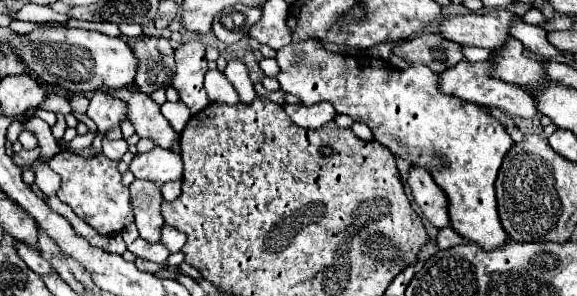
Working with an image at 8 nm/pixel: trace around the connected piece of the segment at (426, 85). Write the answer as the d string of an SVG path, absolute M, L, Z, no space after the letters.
M309 39L301 43L290 43L278 51L278 83L280 89L292 93L302 99L304 105L314 105L320 101L334 103L338 113L352 117L358 123L364 123L372 129L376 141L388 147L394 155L406 157L408 163L424 167L430 171L434 183L448 197L448 215L450 227L470 243L476 243L484 251L494 251L506 243L510 243L508 233L504 231L498 207L496 207L496 191L494 181L498 175L498 167L506 155L506 149L514 145L506 129L498 119L490 117L482 107L462 103L460 99L450 99L450 95L442 95L438 91L438 75L424 65L410 65L400 71L374 57L348 57L322 49L319 39Z

